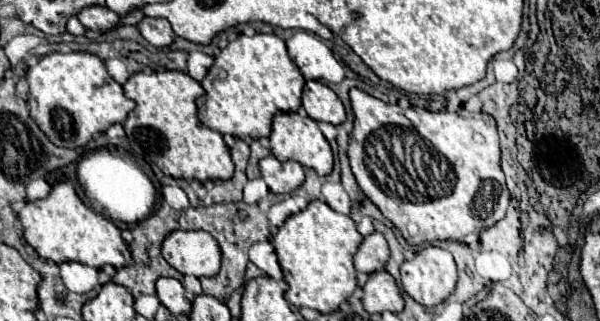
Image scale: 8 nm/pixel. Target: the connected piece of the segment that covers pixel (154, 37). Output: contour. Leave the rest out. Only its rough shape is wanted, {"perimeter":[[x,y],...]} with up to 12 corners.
{"perimeter":[[146,17],[138,25],[156,49],[174,43],[176,33],[166,19]]}

